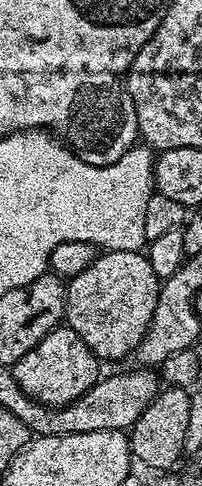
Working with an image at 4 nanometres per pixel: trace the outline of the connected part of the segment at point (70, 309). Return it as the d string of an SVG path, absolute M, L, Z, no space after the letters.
M109 251L97 254L94 262L73 279L67 280L64 292L64 317L67 326L71 327L82 341L96 354L97 360L124 359L135 352L136 347L148 334L148 327L158 305L161 279L154 273L147 254L140 251Z

